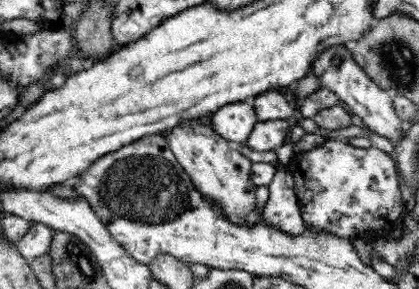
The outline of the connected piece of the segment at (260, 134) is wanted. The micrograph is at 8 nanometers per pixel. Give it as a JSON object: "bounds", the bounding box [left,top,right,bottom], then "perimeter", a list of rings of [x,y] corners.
{"bounds":[245,119,291,151],"perimeter":[[[275,119],[257,121],[245,145],[255,151],[271,151],[281,147],[289,139],[291,124]]]}

